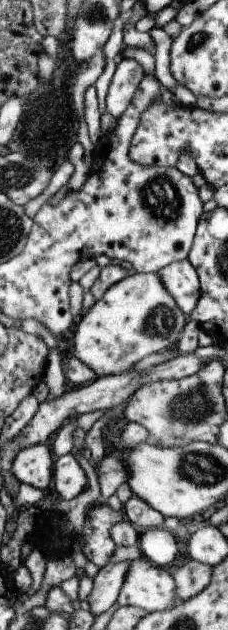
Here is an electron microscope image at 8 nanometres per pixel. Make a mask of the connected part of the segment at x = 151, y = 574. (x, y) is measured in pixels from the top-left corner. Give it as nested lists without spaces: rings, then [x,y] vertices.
[[[140,556],[128,563],[118,593],[118,606],[134,606],[141,613],[164,611],[182,603],[176,597],[170,571],[150,564]]]

